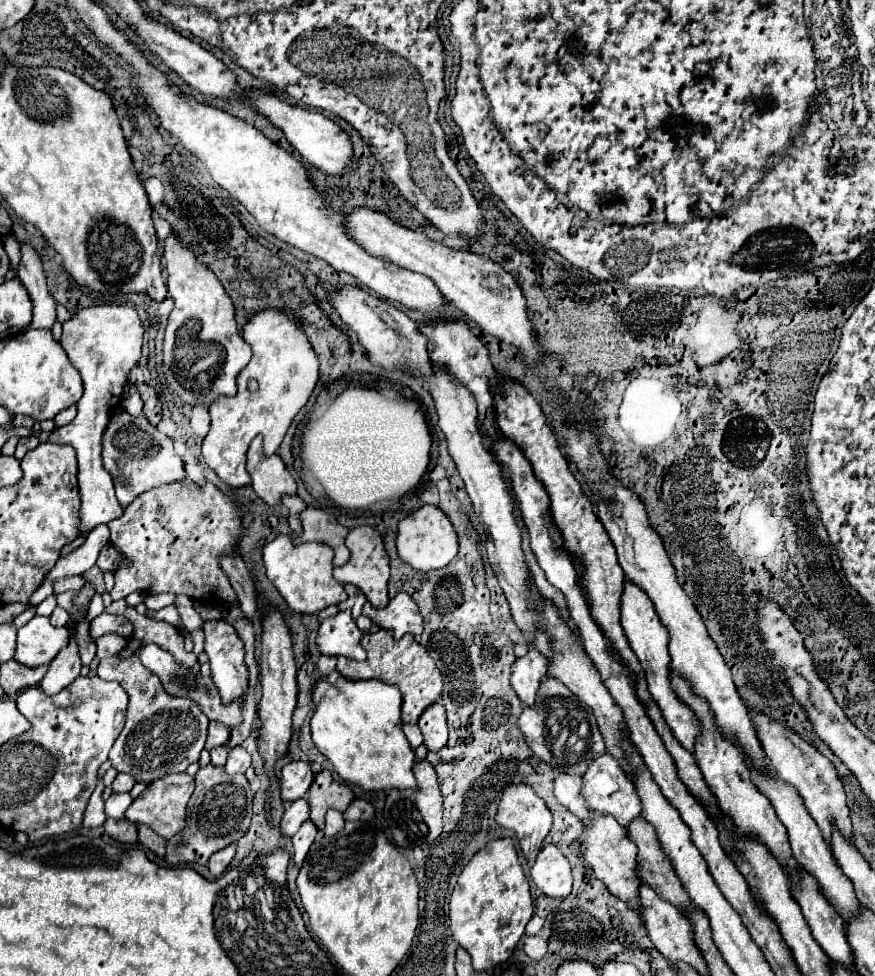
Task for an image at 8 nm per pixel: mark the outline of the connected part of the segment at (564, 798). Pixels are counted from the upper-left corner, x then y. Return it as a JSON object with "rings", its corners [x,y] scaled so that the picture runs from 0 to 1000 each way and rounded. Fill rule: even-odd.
{"rings":[[[635,791],[633,797],[633,816],[635,820],[647,826],[651,832],[656,832],[663,840],[670,840],[674,834],[674,828],[670,820],[663,814],[665,797],[661,793],[647,793],[647,791]]]}

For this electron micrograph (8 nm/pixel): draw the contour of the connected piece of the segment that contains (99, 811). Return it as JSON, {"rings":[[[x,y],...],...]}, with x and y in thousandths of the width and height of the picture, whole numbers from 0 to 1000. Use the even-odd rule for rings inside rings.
{"rings":[[[112,798],[110,809],[103,816],[103,822],[98,826],[96,832],[96,848],[110,848],[117,846],[121,842],[121,834],[119,834],[119,820],[117,813],[120,808],[117,798]]]}

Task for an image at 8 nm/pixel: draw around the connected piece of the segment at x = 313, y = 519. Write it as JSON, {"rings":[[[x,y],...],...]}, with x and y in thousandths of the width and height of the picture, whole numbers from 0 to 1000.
{"rings":[[[352,518],[345,527],[345,549],[336,551],[336,557],[347,557],[347,555],[368,555],[382,564],[382,580],[393,580],[400,574],[400,566],[393,559],[398,541],[386,537],[375,525],[366,520]]]}

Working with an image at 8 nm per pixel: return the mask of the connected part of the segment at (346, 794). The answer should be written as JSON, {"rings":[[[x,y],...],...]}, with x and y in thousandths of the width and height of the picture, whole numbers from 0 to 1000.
{"rings":[[[375,789],[361,793],[354,809],[352,809],[352,826],[354,826],[354,842],[363,850],[370,850],[370,834],[375,828],[384,828],[393,832],[398,824],[405,820],[402,809],[395,803],[379,799]]]}

